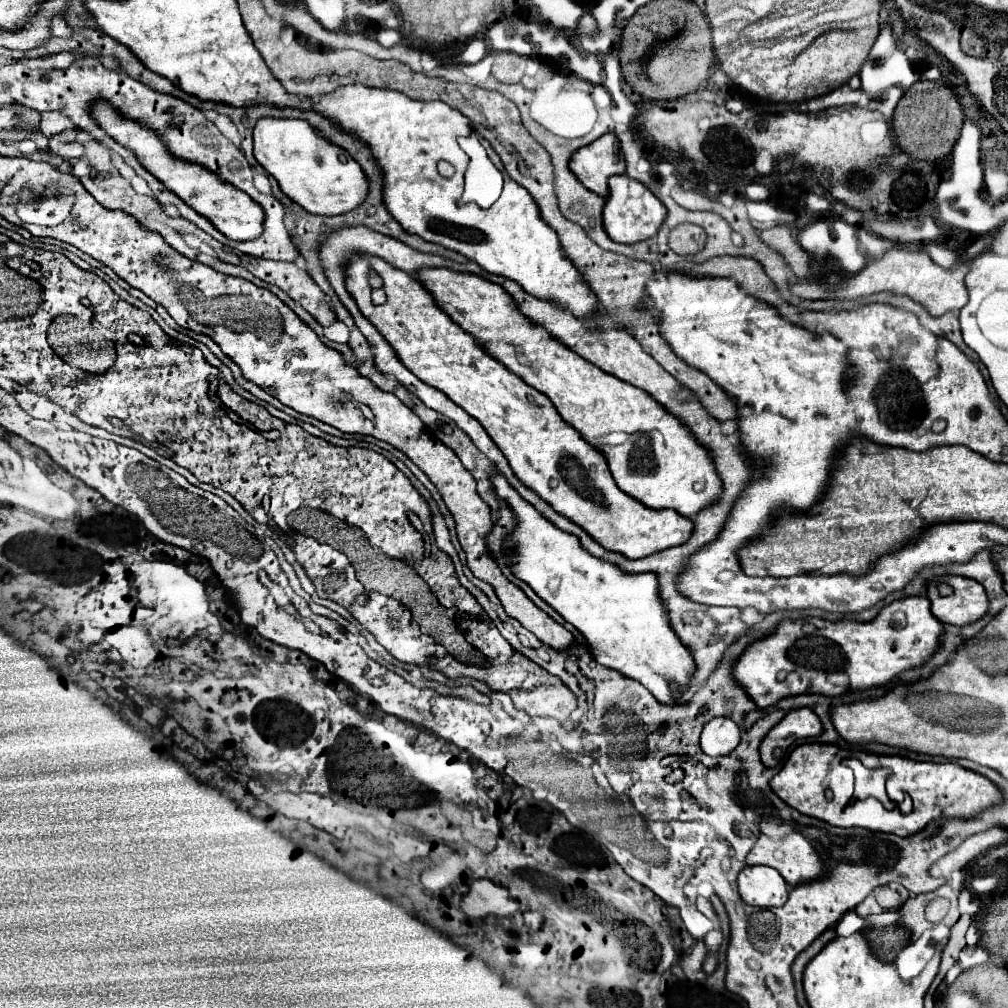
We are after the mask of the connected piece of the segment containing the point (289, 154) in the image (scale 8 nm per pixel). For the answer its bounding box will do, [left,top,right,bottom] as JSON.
[254,117,368,215]

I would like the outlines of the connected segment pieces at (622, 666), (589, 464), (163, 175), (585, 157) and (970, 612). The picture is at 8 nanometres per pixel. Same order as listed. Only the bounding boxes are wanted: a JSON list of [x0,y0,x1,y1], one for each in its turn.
[[492,473,696,705],[346,255,694,559],[94,103,264,241],[570,133,626,197],[928,577,988,627]]

